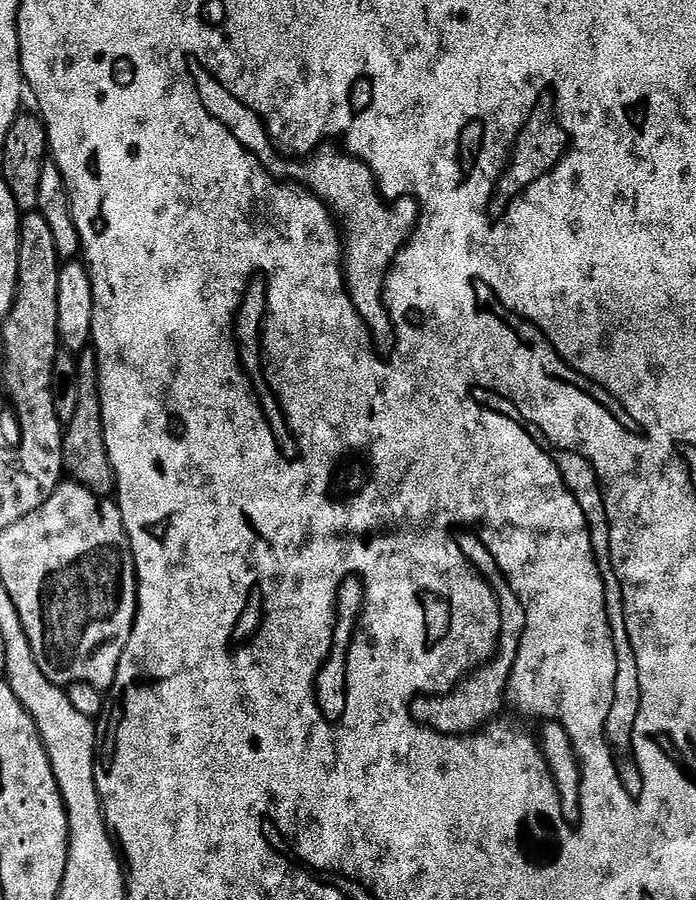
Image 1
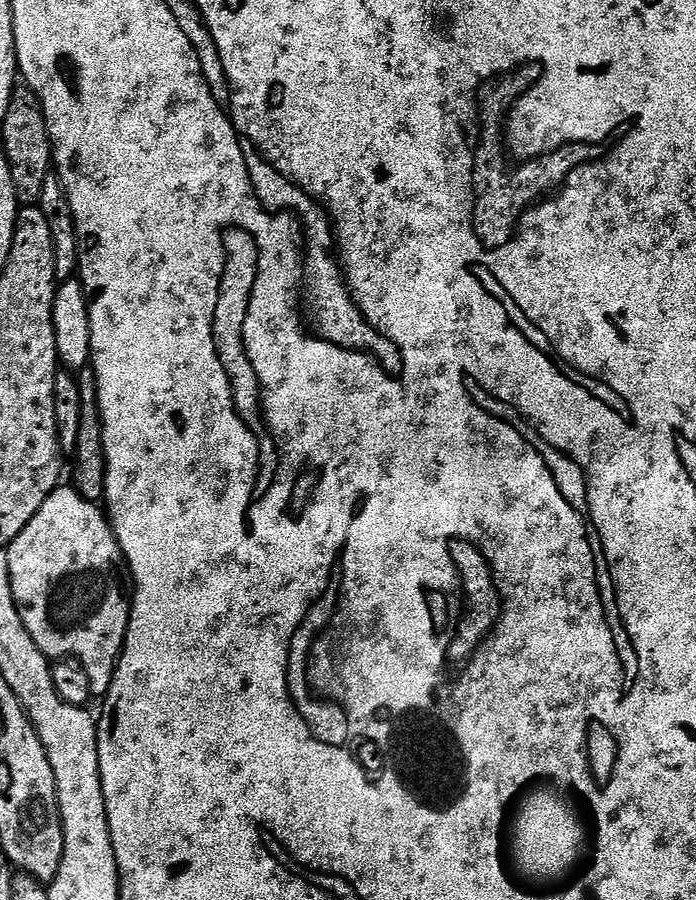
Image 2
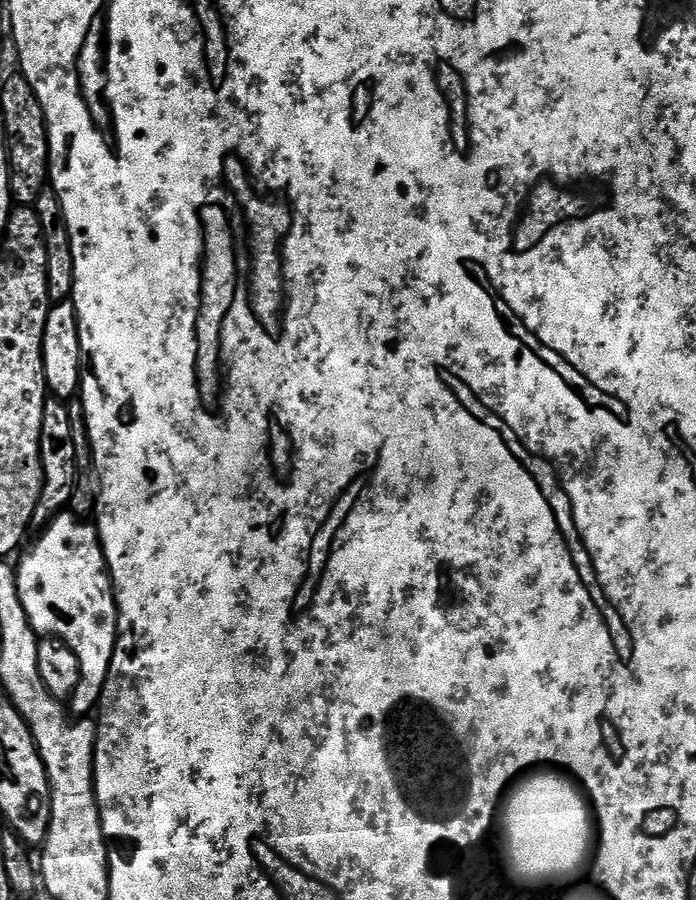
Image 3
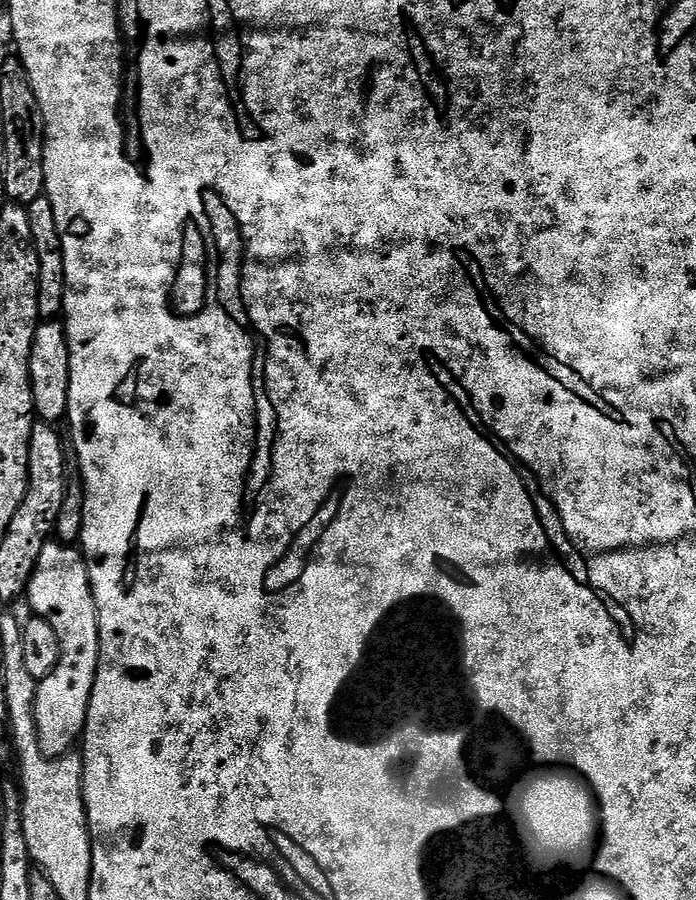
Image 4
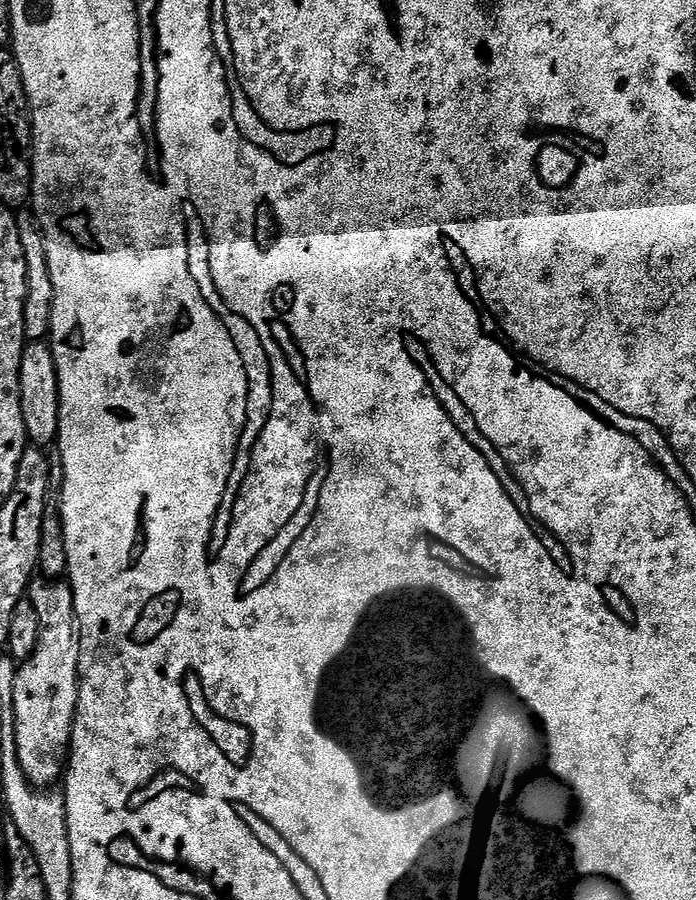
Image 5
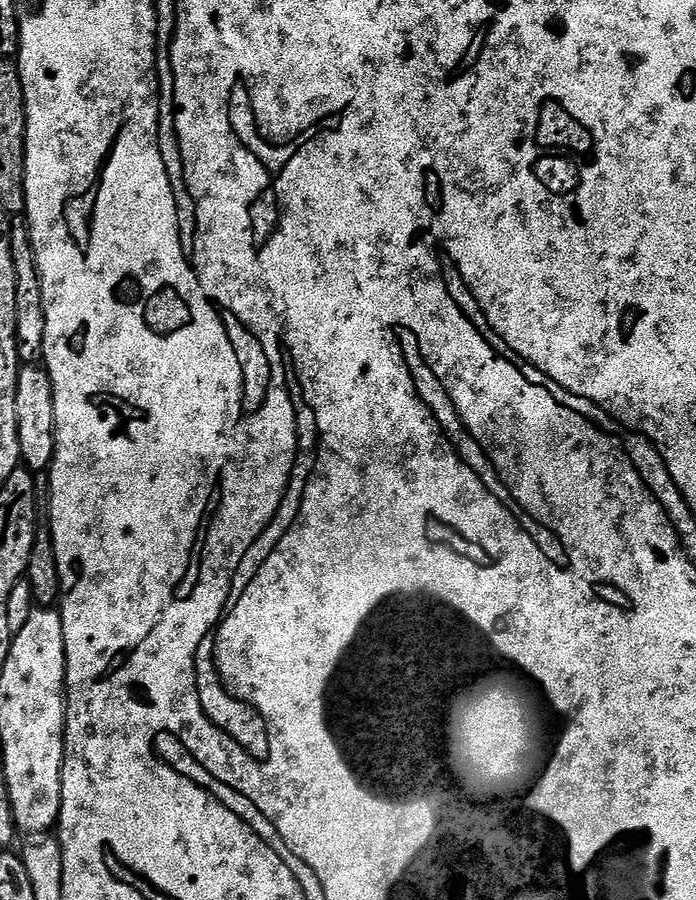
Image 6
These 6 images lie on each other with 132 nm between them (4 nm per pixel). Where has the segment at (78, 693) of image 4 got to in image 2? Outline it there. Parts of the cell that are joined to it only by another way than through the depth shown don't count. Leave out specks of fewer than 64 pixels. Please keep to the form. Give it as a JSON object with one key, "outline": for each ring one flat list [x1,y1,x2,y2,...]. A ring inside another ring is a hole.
{"outline":[[57,486,42,502,38,514,30,518,26,530,14,538,14,542,8,545,8,557,10,558,10,582,14,590,14,602,18,606,18,614,34,642,41,646,56,644,56,656,60,658,71,658,84,667,86,674,90,678,92,695,96,698,103,698,108,695,108,687,112,681,112,675,116,672,116,663,120,660,120,651,124,649,124,639,128,629,128,614,130,611,130,592,124,589,126,584,126,565,124,563,124,552,120,549,120,544,116,541,116,533,112,530,112,525,106,515,105,509,99,503,85,498,82,493,76,491,75,487]]}

